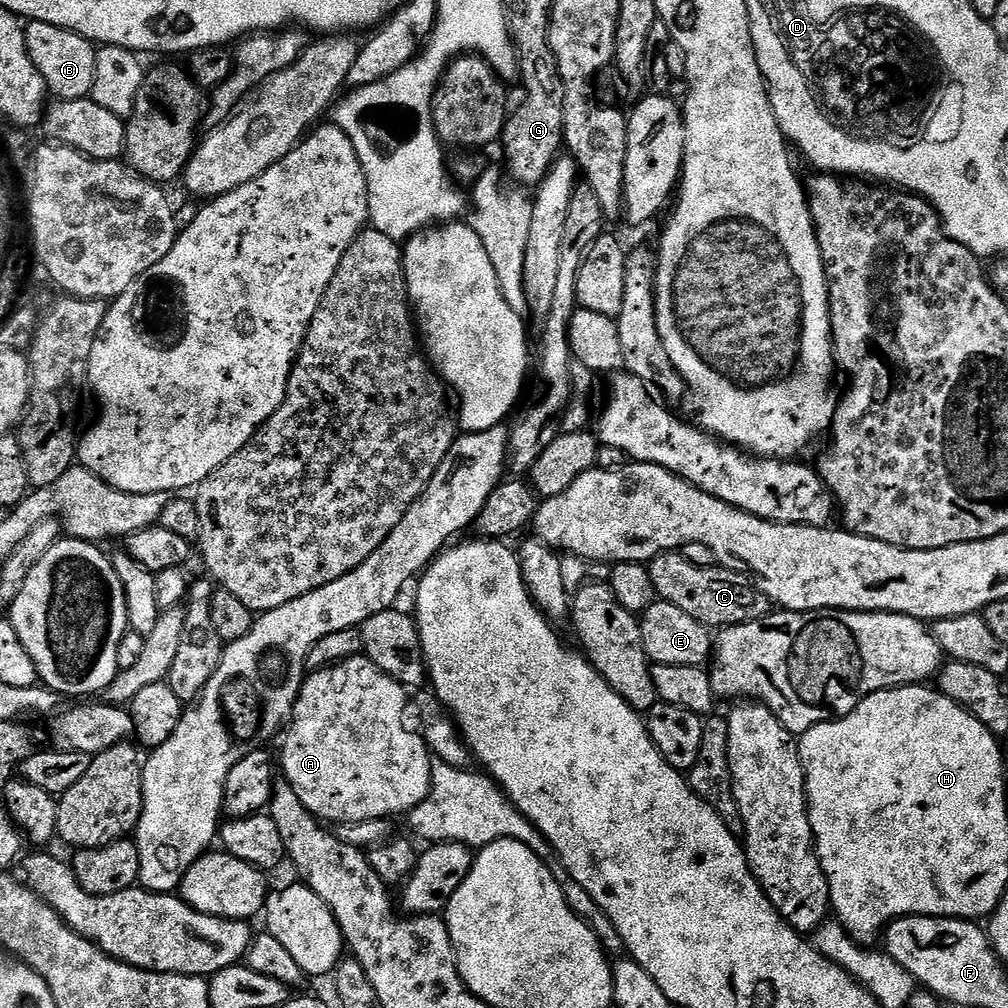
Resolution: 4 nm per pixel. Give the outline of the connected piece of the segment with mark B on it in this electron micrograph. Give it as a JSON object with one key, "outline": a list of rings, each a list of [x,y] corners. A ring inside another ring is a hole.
{"outline":[[[31,21],[24,29],[26,50],[45,80],[47,91],[58,100],[82,100],[91,97],[96,73],[97,45],[85,36],[79,36],[50,22]]]}

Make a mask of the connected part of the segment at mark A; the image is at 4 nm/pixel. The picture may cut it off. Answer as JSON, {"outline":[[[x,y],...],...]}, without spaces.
{"outline":[[[363,654],[341,660],[331,668],[315,669],[300,687],[288,737],[287,732],[283,737],[284,753],[278,756],[283,779],[302,798],[302,806],[321,821],[332,820],[333,825],[403,817],[417,808],[432,788],[434,756],[422,737],[404,725],[404,714],[409,707],[409,689],[378,670]]]}

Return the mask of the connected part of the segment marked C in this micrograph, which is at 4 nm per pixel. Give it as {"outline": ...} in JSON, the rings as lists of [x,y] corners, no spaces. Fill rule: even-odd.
{"outline":[[[675,551],[655,556],[648,564],[648,569],[657,597],[678,606],[678,610],[686,610],[690,618],[698,618],[698,622],[702,622],[707,628],[723,630],[735,624],[761,620],[770,611],[768,597],[758,591],[747,576],[729,568],[694,566],[694,562]]]}

